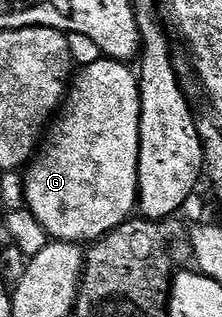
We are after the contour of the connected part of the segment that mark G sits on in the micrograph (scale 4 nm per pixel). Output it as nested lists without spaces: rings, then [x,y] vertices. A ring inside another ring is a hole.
[[[101,59],[93,65],[83,66],[75,74],[62,108],[39,146],[38,156],[23,174],[24,197],[28,200],[26,209],[53,241],[95,242],[129,220],[137,208],[140,183],[140,82],[137,74],[133,70],[131,73],[128,68],[125,62]]]

